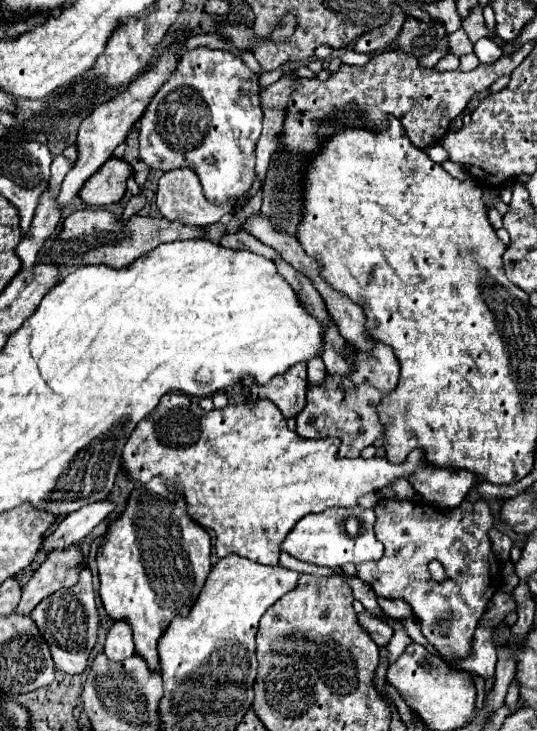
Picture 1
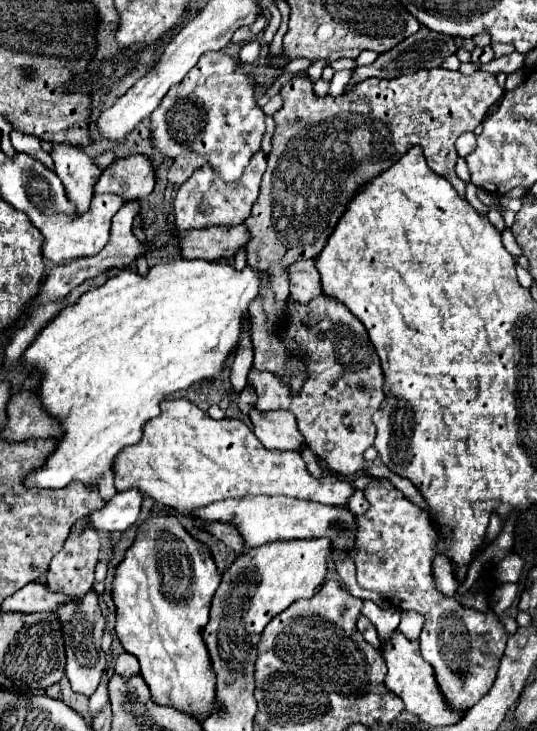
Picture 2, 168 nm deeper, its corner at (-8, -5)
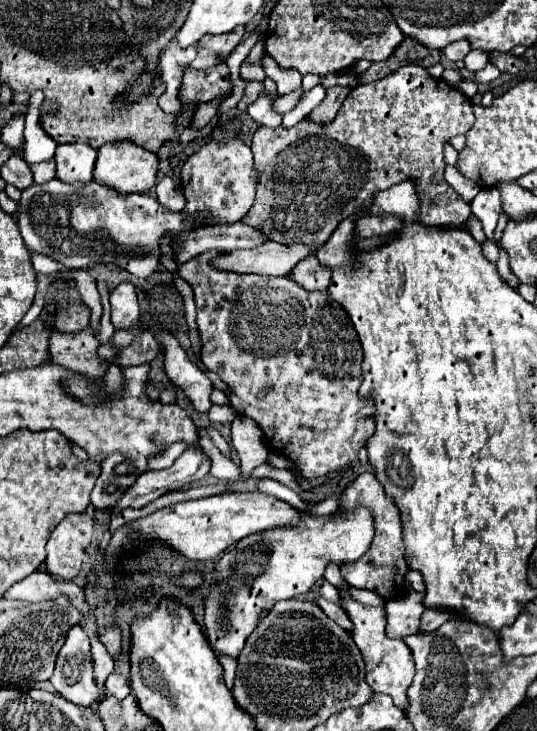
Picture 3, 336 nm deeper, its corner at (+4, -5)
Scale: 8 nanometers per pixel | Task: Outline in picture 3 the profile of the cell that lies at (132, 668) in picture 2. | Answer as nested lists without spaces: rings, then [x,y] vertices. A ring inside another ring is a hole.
[[[112,672],[106,680],[106,692],[116,696],[116,698],[126,698],[130,694],[130,686],[128,686],[128,680],[118,674],[118,672]]]

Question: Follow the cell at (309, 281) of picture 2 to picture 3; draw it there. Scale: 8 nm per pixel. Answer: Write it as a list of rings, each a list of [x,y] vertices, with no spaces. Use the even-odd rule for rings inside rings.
[[[306,258],[306,262],[298,262],[298,266],[288,274],[290,280],[294,280],[298,286],[302,286],[308,292],[324,290],[330,280],[330,270],[324,268],[316,258]]]

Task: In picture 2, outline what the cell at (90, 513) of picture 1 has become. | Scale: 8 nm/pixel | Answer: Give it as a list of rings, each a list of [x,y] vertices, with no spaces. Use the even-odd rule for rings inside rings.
[[[124,490],[124,492],[116,492],[106,506],[102,506],[100,510],[94,510],[90,514],[90,520],[94,524],[94,528],[104,530],[104,532],[114,532],[114,530],[128,530],[138,514],[140,514],[140,506],[142,506],[142,494],[140,490]]]

